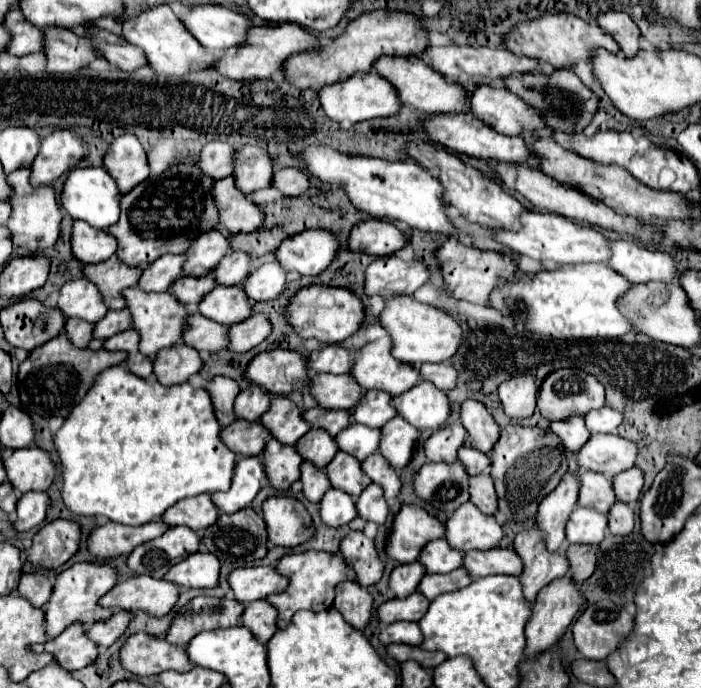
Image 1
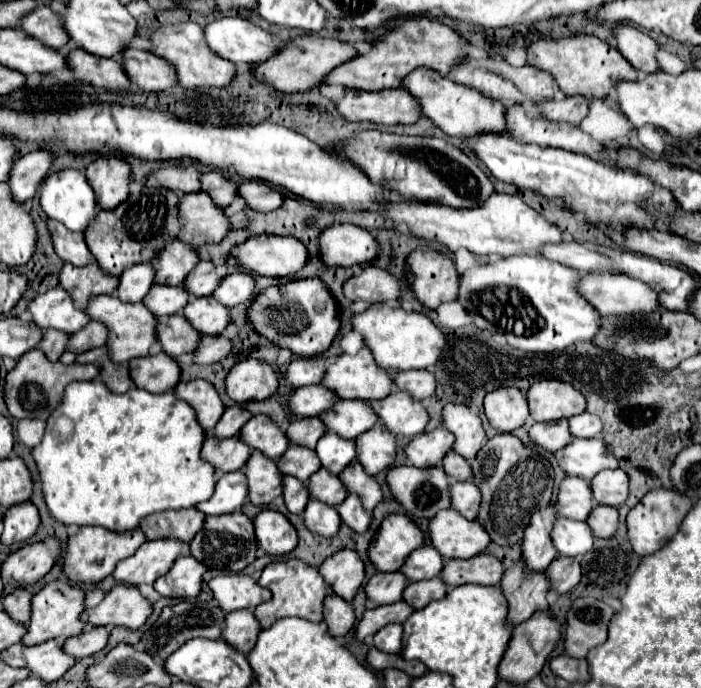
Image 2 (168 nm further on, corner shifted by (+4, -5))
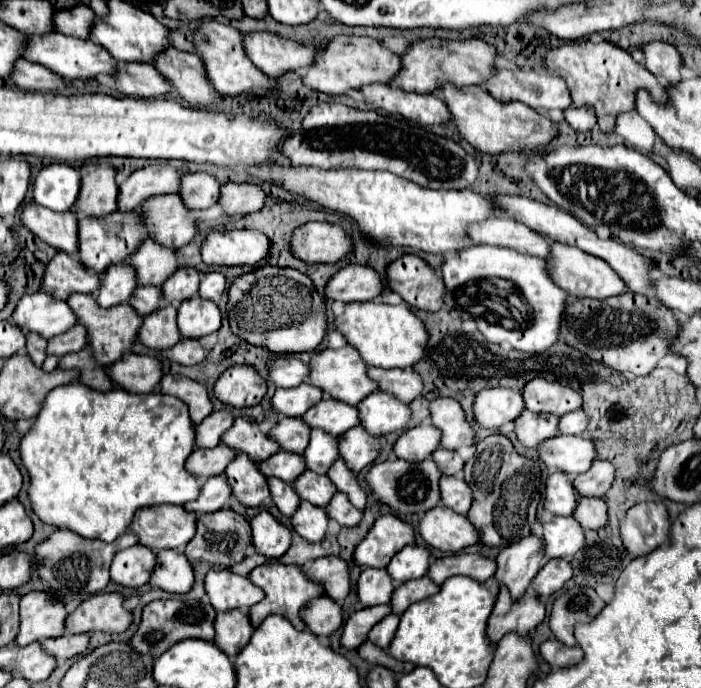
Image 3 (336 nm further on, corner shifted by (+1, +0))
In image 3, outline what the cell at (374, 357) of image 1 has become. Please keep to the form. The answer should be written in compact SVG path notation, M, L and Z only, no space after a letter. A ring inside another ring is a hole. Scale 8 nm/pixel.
M345 345L341 349L325 349L313 355L309 365L311 365L311 383L323 389L323 393L331 395L333 399L339 399L351 405L359 405L367 395L379 389L379 383L369 379L367 363L361 359L359 351L353 345Z

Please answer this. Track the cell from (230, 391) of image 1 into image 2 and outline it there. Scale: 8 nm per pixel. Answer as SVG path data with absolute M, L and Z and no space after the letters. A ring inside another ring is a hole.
M190 380L190 382L178 382L174 386L174 394L180 400L186 400L194 412L198 424L210 432L218 418L224 414L224 404L214 390L214 386L206 380Z

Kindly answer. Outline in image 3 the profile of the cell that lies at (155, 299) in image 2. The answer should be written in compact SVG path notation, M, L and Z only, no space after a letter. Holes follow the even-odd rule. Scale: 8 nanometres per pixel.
M137 287L135 295L129 303L141 315L149 315L159 309L159 303L163 303L163 291L161 291L161 287Z

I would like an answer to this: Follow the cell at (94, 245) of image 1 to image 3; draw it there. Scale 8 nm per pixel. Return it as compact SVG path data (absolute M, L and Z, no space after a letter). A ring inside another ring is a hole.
M31 203L23 209L21 221L57 251L65 251L69 255L79 253L79 223L75 213L59 215L55 211L47 211L43 205Z

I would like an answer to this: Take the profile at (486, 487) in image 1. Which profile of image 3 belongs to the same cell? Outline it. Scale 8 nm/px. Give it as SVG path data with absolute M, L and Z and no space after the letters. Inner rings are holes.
M443 475L439 487L441 487L441 503L443 505L451 507L453 511L457 511L461 515L469 513L471 503L473 503L473 493L471 493L471 487L463 479Z

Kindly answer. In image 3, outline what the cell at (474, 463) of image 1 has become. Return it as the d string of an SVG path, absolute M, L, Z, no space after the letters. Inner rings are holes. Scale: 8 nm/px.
M439 447L431 457L435 459L435 463L439 463L439 469L443 471L443 475L457 475L465 467L465 461L451 449Z

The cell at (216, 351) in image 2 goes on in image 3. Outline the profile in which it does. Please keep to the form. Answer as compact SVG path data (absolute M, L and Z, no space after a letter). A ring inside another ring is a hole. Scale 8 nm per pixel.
M181 339L179 345L163 351L167 359L181 363L181 365L197 365L205 361L207 353L209 353L209 347L203 347L199 339Z

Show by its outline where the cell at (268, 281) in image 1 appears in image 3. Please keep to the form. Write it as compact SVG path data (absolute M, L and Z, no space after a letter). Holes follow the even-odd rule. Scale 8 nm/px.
M207 273L201 279L201 287L199 287L199 295L205 299L211 299L215 303L221 301L223 293L229 289L229 281L223 273Z

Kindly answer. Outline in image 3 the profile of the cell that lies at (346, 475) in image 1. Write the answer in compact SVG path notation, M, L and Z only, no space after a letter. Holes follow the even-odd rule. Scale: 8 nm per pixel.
M305 471L303 475L299 475L299 479L295 479L293 483L293 489L301 499L319 507L327 507L333 495L337 493L335 485L327 475L315 475L313 471Z

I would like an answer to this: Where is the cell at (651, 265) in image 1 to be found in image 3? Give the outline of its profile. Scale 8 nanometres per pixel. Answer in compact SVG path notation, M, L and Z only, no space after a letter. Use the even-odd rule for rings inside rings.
M505 217L487 219L487 223L479 223L479 227L471 227L471 241L475 245L513 247L515 251L523 251L527 255L535 255L541 259L549 257L549 249L553 245L551 239L531 231L527 225Z

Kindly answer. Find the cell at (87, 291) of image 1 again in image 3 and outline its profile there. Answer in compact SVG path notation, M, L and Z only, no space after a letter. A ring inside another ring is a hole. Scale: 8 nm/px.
M45 291L25 295L11 317L21 329L35 331L45 339L61 335L77 325L73 309Z

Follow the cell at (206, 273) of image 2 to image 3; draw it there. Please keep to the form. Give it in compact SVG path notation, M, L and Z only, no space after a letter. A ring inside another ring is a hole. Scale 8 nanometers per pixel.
M179 267L167 283L163 283L163 297L171 301L185 301L197 295L201 283L201 271L197 267Z

